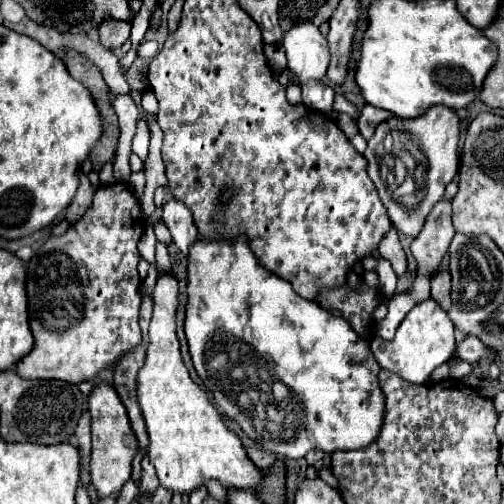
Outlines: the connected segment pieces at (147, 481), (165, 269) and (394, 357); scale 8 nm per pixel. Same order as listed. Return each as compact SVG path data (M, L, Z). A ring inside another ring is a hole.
M143 453L143 477L141 477L141 489L147 491L147 493L153 493L157 487L159 487L159 481L157 481L157 475L155 475L155 467L151 465L149 461L149 455Z
M157 243L157 255L155 255L155 267L161 273L171 273L171 259L169 259L169 251L163 243Z
M427 299L419 305L415 305L407 317L401 321L395 339L383 341L383 339L373 339L371 341L371 351L379 365L383 369L389 369L403 377L409 383L423 385L429 381L431 373L445 361L449 361L455 353L455 337L453 337L453 323L449 321L447 313L433 301Z

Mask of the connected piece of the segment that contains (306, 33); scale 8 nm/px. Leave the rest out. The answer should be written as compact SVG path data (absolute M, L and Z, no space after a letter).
M297 23L283 37L283 49L287 53L287 65L291 73L301 81L325 81L329 69L329 45L327 39L313 23Z

